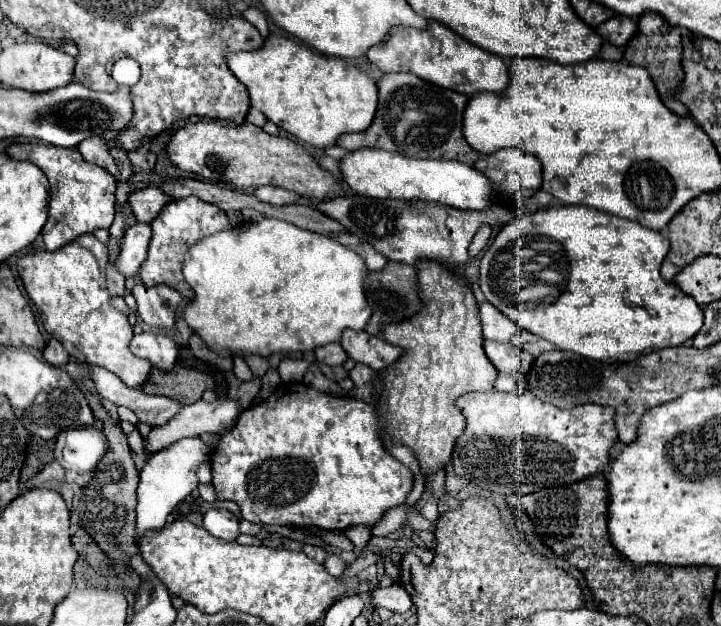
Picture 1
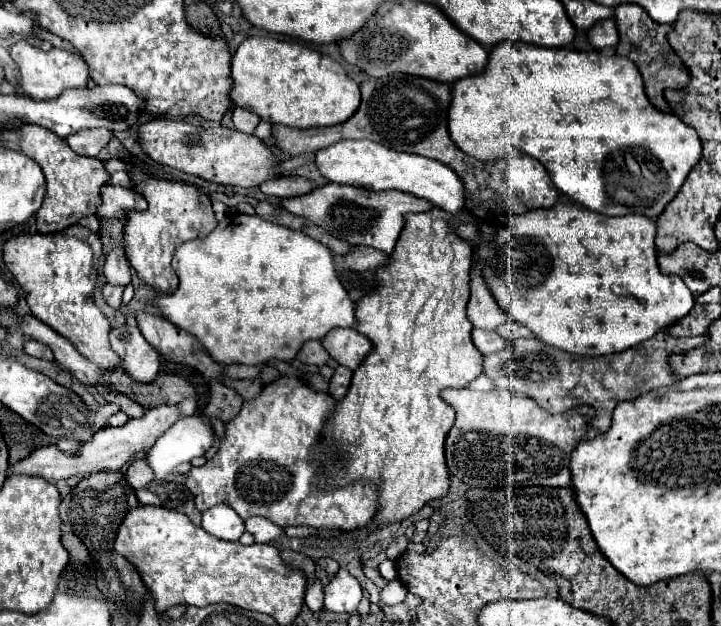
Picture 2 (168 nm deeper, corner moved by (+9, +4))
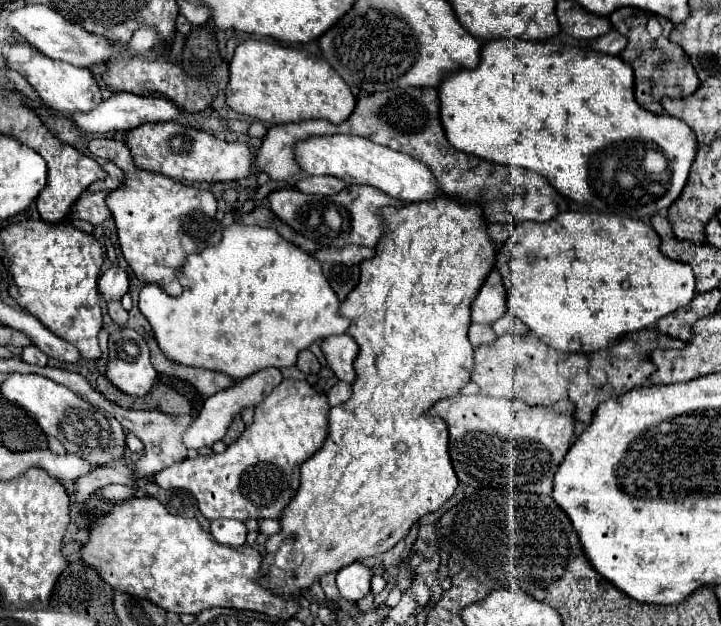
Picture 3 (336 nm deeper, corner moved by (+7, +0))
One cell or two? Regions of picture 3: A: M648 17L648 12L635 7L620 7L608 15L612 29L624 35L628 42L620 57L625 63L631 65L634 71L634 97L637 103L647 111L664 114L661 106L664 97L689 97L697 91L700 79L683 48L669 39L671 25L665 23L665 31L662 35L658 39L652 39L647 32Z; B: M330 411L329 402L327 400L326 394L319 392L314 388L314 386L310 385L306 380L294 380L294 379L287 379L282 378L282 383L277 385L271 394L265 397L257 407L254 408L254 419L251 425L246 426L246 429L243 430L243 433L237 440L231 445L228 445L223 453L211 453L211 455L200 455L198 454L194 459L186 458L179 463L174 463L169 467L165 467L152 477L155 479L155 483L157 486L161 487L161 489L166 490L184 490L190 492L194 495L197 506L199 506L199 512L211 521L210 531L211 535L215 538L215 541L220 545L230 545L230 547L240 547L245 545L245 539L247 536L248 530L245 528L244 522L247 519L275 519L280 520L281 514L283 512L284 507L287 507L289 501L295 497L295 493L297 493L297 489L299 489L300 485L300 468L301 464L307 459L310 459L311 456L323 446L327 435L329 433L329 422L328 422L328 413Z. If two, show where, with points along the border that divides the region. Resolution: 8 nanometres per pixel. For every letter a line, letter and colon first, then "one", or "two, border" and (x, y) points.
A: one
B: two, border (211, 521), (215, 518), (232, 517), (243, 522)

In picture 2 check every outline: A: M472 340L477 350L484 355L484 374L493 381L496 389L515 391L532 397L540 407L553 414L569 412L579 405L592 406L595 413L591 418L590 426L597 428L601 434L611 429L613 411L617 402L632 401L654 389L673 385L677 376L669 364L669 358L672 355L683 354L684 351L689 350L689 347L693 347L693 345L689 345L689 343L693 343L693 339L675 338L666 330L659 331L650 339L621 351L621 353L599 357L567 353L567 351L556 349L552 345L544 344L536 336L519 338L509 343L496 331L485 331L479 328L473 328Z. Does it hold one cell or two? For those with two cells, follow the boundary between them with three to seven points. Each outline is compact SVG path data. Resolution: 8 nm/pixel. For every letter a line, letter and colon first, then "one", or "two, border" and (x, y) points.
A: two, border (509, 343), (505, 349), (497, 353), (484, 355)

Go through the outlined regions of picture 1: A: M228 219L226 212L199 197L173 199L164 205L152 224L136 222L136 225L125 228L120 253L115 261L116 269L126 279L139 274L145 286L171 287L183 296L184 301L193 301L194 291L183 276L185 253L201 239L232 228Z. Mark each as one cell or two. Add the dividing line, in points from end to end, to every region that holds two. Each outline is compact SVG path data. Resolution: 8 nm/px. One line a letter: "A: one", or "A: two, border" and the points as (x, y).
A: two, border (151, 224), (148, 250), (138, 269), (139, 273)

